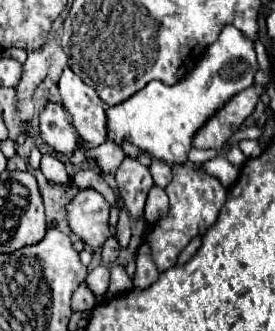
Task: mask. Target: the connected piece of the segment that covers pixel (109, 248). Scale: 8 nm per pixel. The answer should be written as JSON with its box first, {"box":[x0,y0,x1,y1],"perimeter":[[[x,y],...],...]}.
{"box":[101,237,121,265],"perimeter":[[[109,237],[109,239],[105,241],[103,249],[101,249],[101,253],[103,253],[103,263],[105,263],[105,265],[111,265],[111,263],[115,263],[115,259],[117,259],[119,251],[121,251],[121,247],[119,247],[119,241],[117,241],[115,237]]]}

